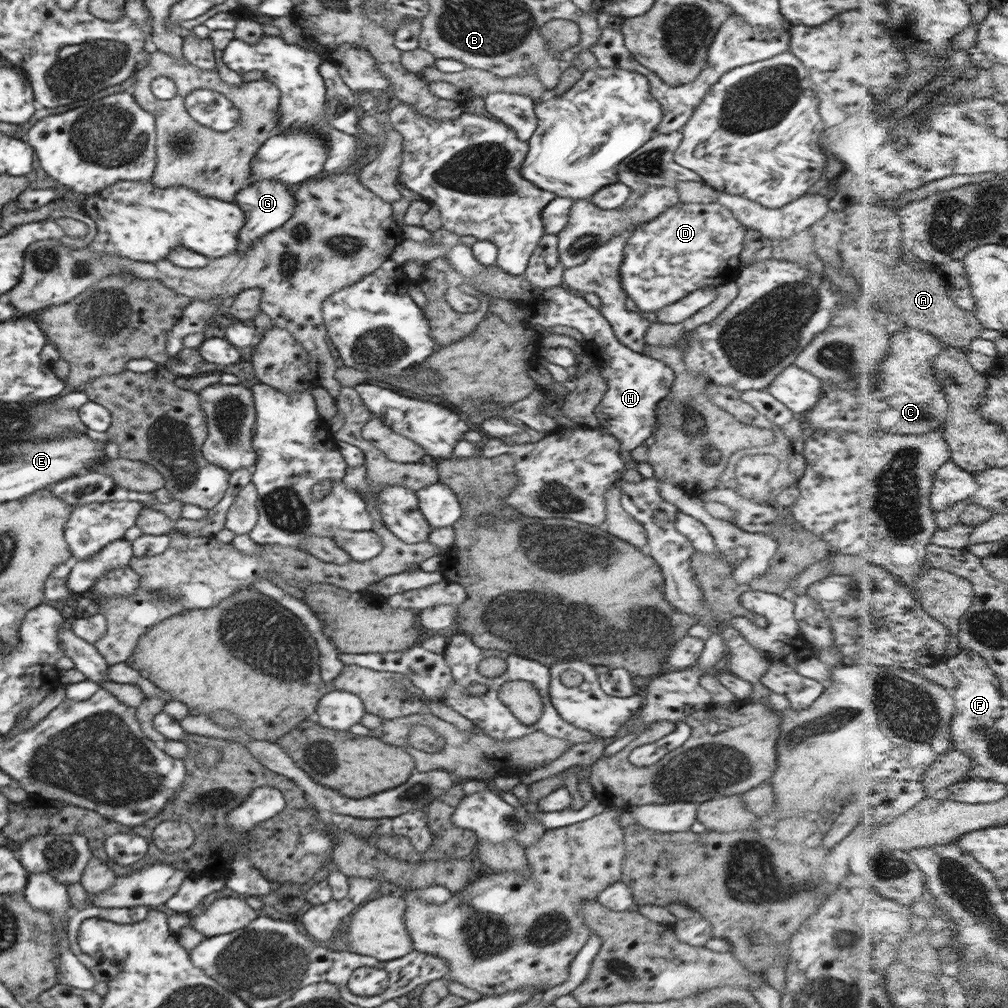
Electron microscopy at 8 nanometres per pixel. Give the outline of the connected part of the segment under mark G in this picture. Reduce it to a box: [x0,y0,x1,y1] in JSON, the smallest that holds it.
[235,179,296,253]

